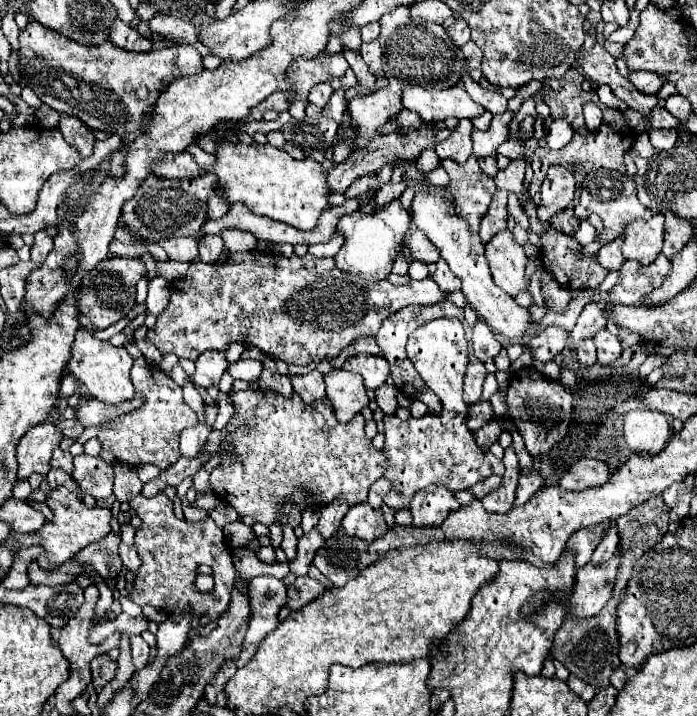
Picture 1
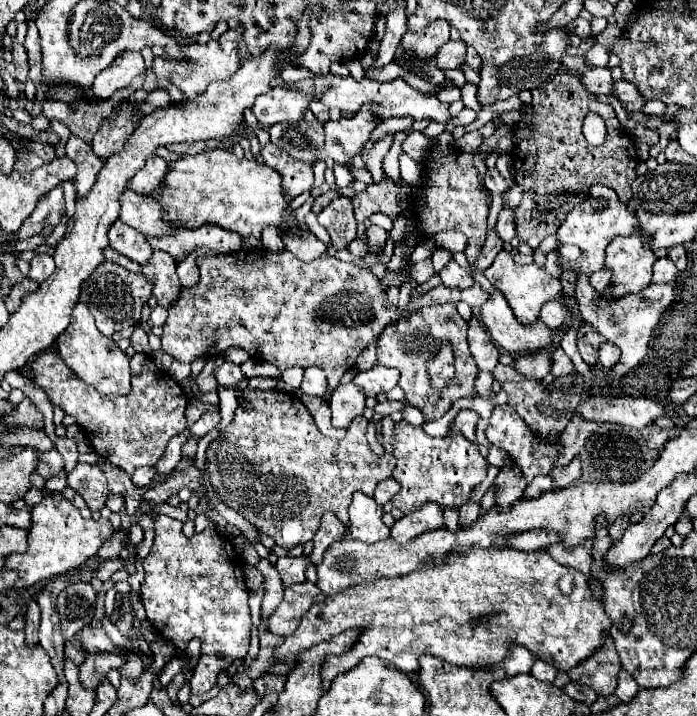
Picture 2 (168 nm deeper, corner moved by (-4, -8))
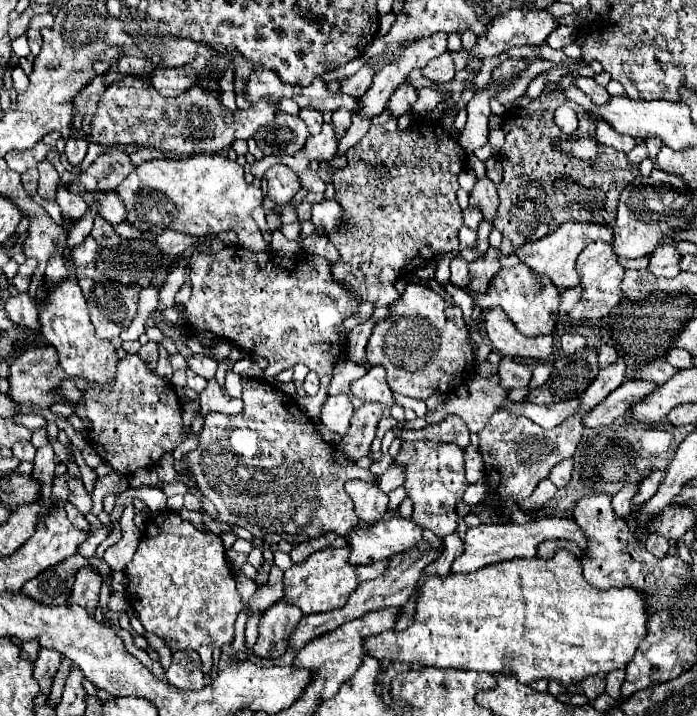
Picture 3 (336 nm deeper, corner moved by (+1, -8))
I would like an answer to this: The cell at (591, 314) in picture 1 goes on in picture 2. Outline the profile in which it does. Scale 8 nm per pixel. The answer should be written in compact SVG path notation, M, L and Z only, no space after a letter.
M669 257L659 258L652 267L652 279L654 283L671 283L679 275L675 263Z

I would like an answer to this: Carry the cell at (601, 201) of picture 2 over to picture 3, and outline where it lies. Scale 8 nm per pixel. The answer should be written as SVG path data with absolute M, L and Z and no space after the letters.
M566 221L562 223L556 231L544 235L542 239L534 243L526 243L516 249L516 255L522 257L522 261L532 267L536 273L546 275L556 287L574 287L580 283L580 275L576 271L576 259L582 253L582 249L594 241L606 241L612 243L612 227L602 225L602 223L576 223L576 221Z

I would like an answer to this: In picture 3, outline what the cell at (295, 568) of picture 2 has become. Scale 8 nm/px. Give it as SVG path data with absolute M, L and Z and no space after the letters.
M272 565L268 583L258 587L256 595L250 601L250 613L266 611L276 601L280 601L280 597L284 597L284 571L278 565Z

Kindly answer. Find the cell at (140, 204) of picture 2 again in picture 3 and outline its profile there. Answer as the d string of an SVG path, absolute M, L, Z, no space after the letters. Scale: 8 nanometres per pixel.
M94 191L94 193L82 193L84 201L88 205L92 205L92 201L98 201L100 203L100 215L112 223L112 225L118 225L118 223L124 223L126 217L128 217L128 209L122 201L122 197L116 193L116 191Z

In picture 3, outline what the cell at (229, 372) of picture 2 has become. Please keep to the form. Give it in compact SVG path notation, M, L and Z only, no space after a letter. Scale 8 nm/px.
M194 355L188 359L188 365L192 371L196 371L198 375L202 375L204 379L214 379L216 375L216 369L218 369L218 361L206 357L206 355Z

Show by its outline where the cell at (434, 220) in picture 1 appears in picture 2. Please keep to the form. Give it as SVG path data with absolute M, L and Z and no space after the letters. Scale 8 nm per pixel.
M471 269L471 275L473 275L473 281L479 283L487 293L489 293L489 299L487 303L483 303L481 307L481 321L483 325L487 327L487 331L491 333L491 339L505 351L505 353L511 353L511 355L521 355L521 353L533 353L533 351L539 351L539 349L547 349L551 343L553 343L553 335L551 335L551 329L543 323L543 321L537 321L529 327L521 325L519 321L515 321L515 315L513 311L509 309L509 303L505 301L505 297L493 289L493 285L489 285L487 277L477 271L477 269Z

